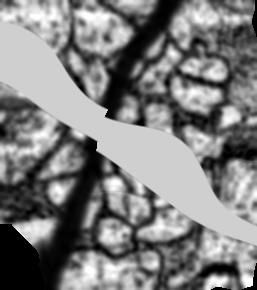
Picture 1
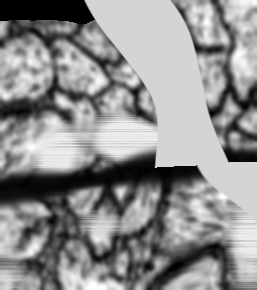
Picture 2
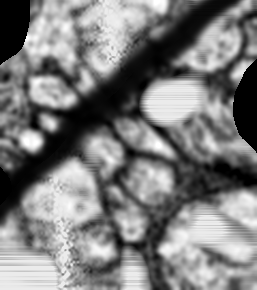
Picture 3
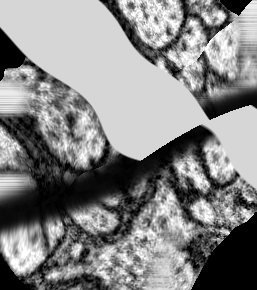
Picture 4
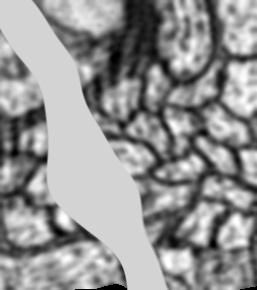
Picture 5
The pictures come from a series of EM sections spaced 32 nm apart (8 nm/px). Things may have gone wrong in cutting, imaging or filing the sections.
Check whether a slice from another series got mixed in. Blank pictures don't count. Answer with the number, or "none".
none

